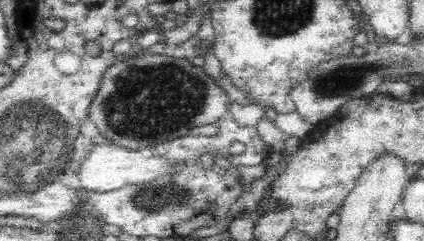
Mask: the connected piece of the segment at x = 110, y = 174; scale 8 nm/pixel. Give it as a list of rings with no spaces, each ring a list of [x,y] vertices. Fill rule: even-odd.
[[[93,144],[91,152],[83,158],[79,168],[75,170],[77,180],[79,180],[79,188],[105,193],[117,190],[129,182],[153,180],[165,166],[164,160],[154,156],[154,150],[155,147],[130,152],[119,146]]]

